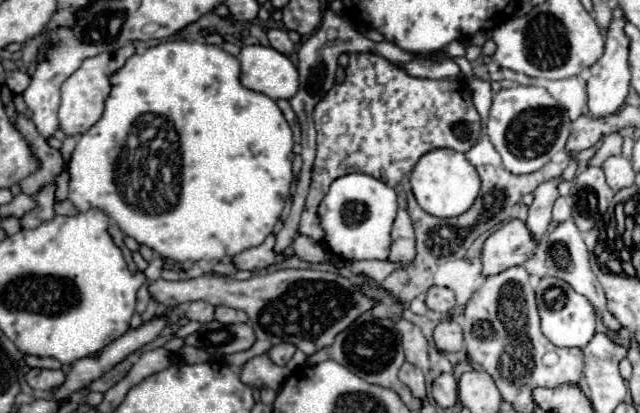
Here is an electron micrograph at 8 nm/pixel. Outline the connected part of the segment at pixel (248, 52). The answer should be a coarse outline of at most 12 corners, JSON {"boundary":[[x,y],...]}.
{"boundary":[[243,46],[241,84],[273,100],[299,90],[293,62],[271,46]]}

